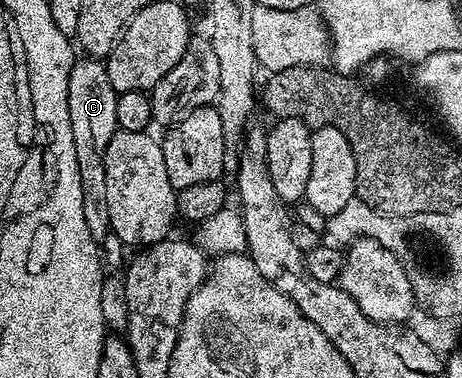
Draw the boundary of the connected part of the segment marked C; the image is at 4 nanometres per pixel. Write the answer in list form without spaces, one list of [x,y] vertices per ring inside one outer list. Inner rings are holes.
[[[83,59],[75,61],[72,72],[69,74],[69,116],[76,147],[77,166],[80,168],[81,191],[84,195],[84,222],[94,242],[102,244],[112,232],[111,216],[108,213],[107,173],[104,172],[103,156],[118,129],[116,120],[118,94],[112,88],[105,63],[99,59]]]

